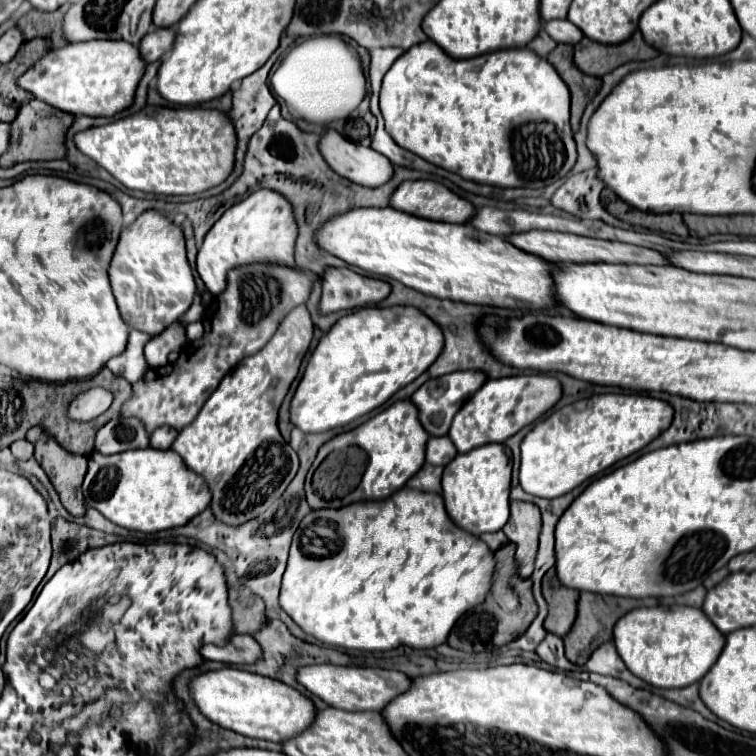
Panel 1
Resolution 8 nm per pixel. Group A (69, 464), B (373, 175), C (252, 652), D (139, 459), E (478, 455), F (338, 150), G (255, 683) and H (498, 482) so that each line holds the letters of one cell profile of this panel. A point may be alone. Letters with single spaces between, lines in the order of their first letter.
A
B F
C
D
E H
G

